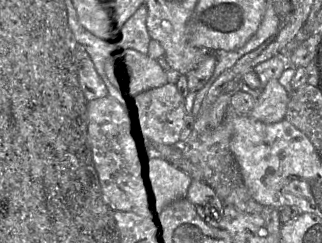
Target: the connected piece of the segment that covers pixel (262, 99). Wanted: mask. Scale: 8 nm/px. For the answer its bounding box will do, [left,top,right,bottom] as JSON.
[249,79,289,124]

